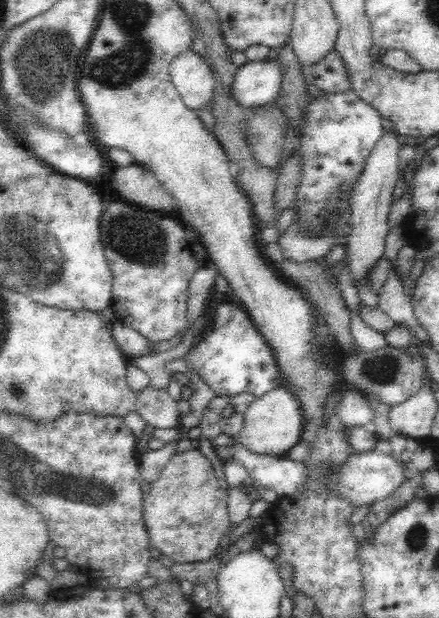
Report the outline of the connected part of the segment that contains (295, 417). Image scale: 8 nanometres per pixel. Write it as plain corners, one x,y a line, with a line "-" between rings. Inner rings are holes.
279,385
272,391
257,396
253,404
244,411
243,416
245,419
243,429
238,435
239,441
255,453
284,457
294,445
300,443
303,414
296,397
285,385

